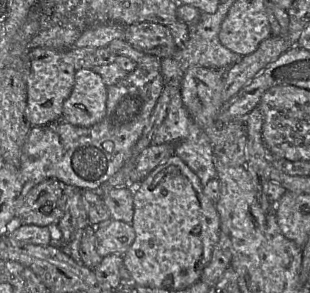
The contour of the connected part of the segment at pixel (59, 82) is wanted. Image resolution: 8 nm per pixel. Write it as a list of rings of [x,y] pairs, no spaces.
[[[32,47],[29,58],[31,67],[27,80],[25,117],[31,126],[44,126],[62,117],[63,103],[73,89],[76,69],[66,50]]]

